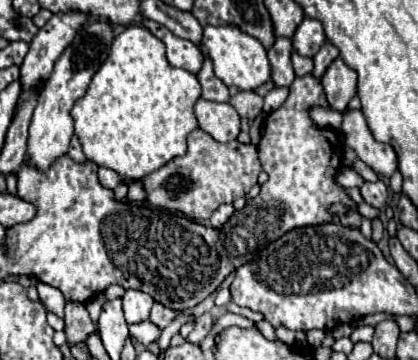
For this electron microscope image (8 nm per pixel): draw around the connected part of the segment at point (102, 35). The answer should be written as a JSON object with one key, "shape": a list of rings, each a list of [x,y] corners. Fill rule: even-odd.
{"shape":[[[89,19],[85,21],[77,35],[75,41],[69,43],[69,47],[57,57],[55,67],[51,77],[47,79],[45,87],[39,93],[37,107],[33,111],[33,119],[29,125],[29,141],[27,141],[27,163],[33,167],[45,171],[59,155],[65,155],[69,149],[69,141],[73,137],[73,119],[71,119],[71,109],[81,99],[93,75],[99,71],[99,67],[105,63],[105,59],[111,53],[111,45],[115,41],[115,29],[113,23],[107,19]]]}

